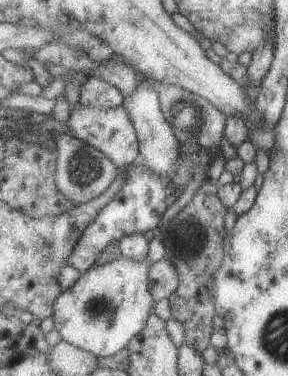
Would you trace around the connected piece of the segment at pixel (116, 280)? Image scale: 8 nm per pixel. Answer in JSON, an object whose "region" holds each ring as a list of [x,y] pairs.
{"region":[[[120,256],[83,272],[55,301],[52,318],[62,340],[96,356],[113,356],[127,348],[130,339],[139,334],[154,313],[156,300],[152,298],[148,282],[152,264],[154,262],[148,256],[144,260]]]}

